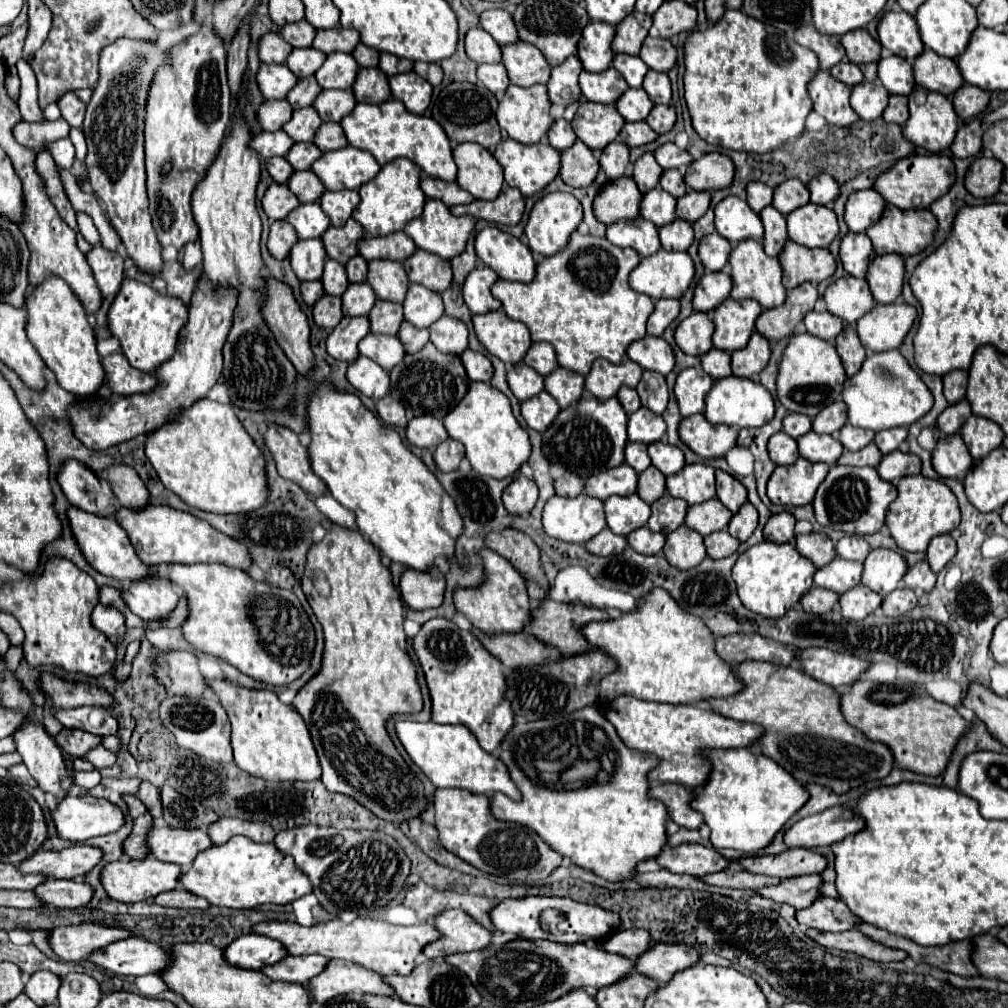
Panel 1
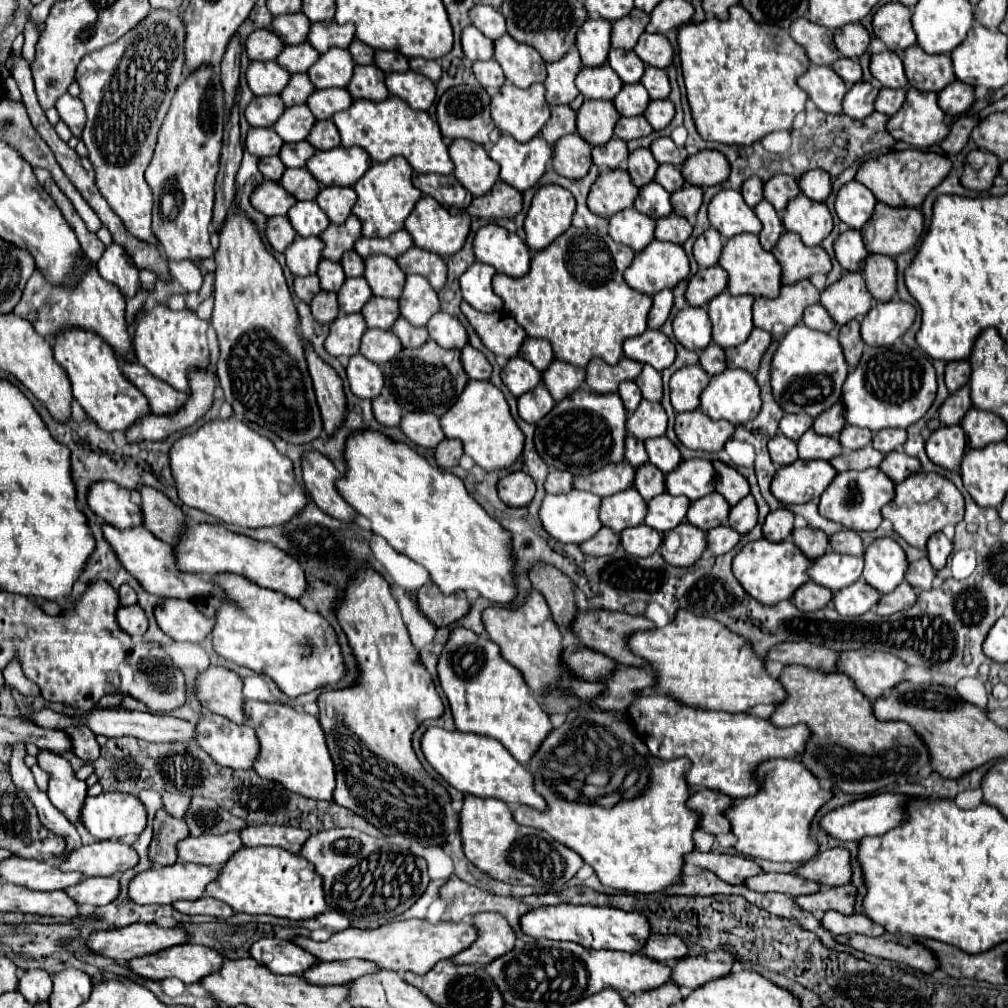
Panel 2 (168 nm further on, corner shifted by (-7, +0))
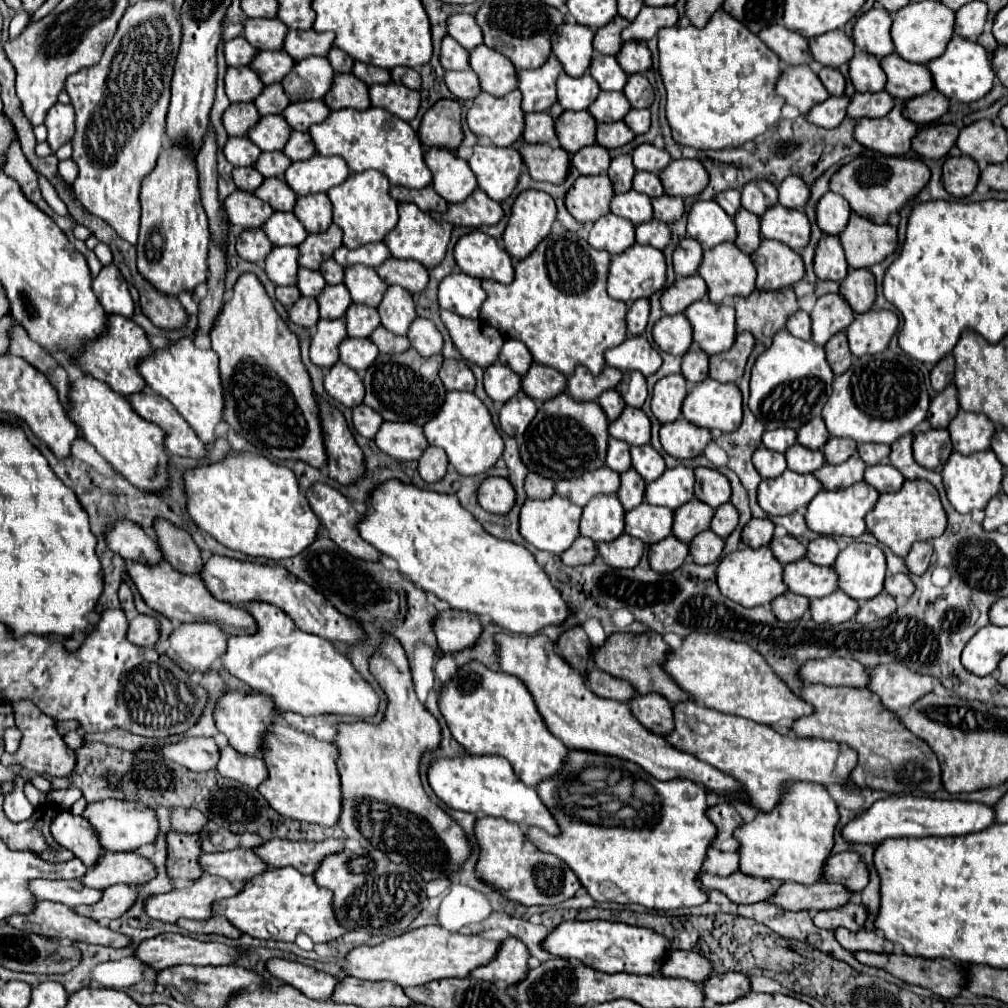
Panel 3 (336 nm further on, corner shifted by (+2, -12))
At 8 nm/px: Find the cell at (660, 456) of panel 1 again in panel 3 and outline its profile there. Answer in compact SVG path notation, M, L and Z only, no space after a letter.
M651 443L641 445L641 447L631 447L631 463L633 469L647 481L655 481L663 471L665 471L665 461L663 457L653 449Z

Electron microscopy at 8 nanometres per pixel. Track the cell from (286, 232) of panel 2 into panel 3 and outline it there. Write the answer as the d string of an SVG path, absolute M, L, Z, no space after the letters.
M247 229L241 231L237 237L237 255L245 261L251 263L263 263L263 259L267 257L267 251L271 251L273 245L267 243L267 237L263 235L261 229Z

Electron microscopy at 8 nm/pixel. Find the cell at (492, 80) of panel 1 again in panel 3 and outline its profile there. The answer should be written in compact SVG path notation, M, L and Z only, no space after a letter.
M471 69L445 71L445 85L451 91L451 95L461 101L473 99L477 93L481 93L479 79L475 79L475 73Z

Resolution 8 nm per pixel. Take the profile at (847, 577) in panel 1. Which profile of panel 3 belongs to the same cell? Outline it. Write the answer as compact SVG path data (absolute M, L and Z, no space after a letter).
M799 559L783 565L783 581L791 593L817 599L833 593L835 587L835 571L831 567L819 567L809 559Z

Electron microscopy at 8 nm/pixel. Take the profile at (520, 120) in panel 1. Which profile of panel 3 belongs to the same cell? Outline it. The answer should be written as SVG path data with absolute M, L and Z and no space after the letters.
M519 89L503 97L479 93L467 111L467 125L479 139L509 147L521 137L523 115Z

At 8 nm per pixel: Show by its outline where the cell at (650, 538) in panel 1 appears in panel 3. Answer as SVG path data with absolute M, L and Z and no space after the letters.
M627 533L619 535L615 541L609 543L599 543L597 545L597 555L615 569L623 567L635 567L643 555L643 541L635 539Z

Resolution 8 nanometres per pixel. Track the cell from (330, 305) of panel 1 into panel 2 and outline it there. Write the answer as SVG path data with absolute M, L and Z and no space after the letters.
M320 291L320 295L316 295L316 299L312 299L310 307L312 307L312 315L318 323L332 323L340 313L338 295L328 293L328 291Z

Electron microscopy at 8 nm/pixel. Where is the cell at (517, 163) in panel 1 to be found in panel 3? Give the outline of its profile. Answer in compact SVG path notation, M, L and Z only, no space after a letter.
M477 143L467 163L477 177L479 189L483 189L495 201L503 201L511 195L523 171L523 159L513 147Z

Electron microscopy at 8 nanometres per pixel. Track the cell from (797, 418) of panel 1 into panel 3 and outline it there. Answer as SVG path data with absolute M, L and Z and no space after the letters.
M773 429L773 431L765 431L763 433L763 445L771 451L779 451L779 453L785 453L787 447L791 447L795 443L795 431L793 429Z

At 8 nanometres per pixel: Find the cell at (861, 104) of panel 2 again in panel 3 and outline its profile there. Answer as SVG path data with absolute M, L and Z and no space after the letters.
M829 97L823 103L817 103L815 107L811 107L811 111L803 117L817 127L831 129L831 127L837 127L847 115L845 111L847 103L849 103L849 97Z

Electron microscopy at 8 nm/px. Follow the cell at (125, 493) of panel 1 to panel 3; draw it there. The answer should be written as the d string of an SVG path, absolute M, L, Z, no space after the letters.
M159 519L159 523L155 523L155 533L159 535L159 547L165 561L169 561L177 571L185 575L199 575L203 571L205 561L201 557L201 549L191 535L187 535L187 531L171 527Z

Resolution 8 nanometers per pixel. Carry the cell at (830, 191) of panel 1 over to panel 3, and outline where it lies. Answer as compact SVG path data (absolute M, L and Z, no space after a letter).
M797 175L785 177L777 187L777 191L779 191L779 203L789 209L803 209L803 205L809 199L809 185L805 185L803 179L799 179Z

